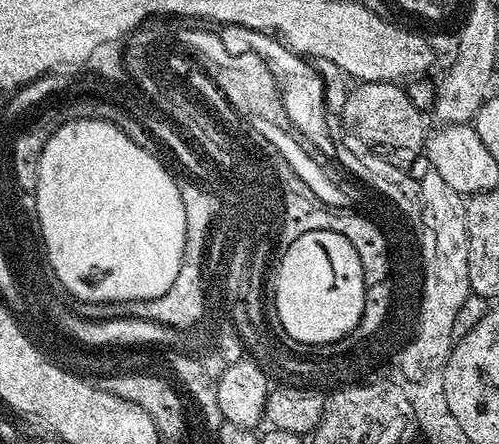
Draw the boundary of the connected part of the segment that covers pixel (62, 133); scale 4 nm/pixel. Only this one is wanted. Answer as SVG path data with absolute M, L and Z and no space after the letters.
M94 119L72 120L62 125L41 149L39 165L36 169L36 205L38 206L38 218L42 222L42 238L48 251L52 272L73 300L83 300L85 304L145 300L146 298L158 298L160 295L166 294L166 290L170 290L170 286L174 285L174 278L177 277L178 268L182 265L186 215L176 185L177 177L175 175L171 176L164 169L163 162L152 155L156 154L153 154L142 145L134 143L118 125L105 120Z

